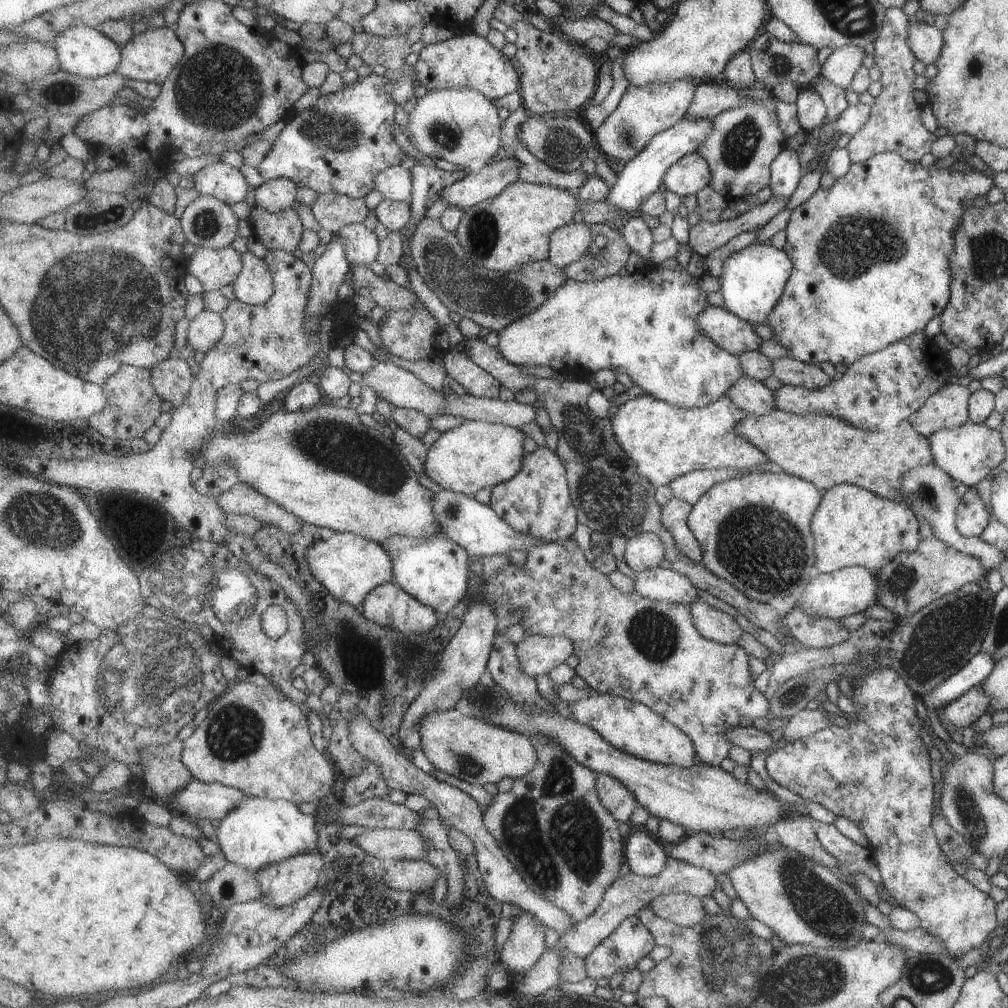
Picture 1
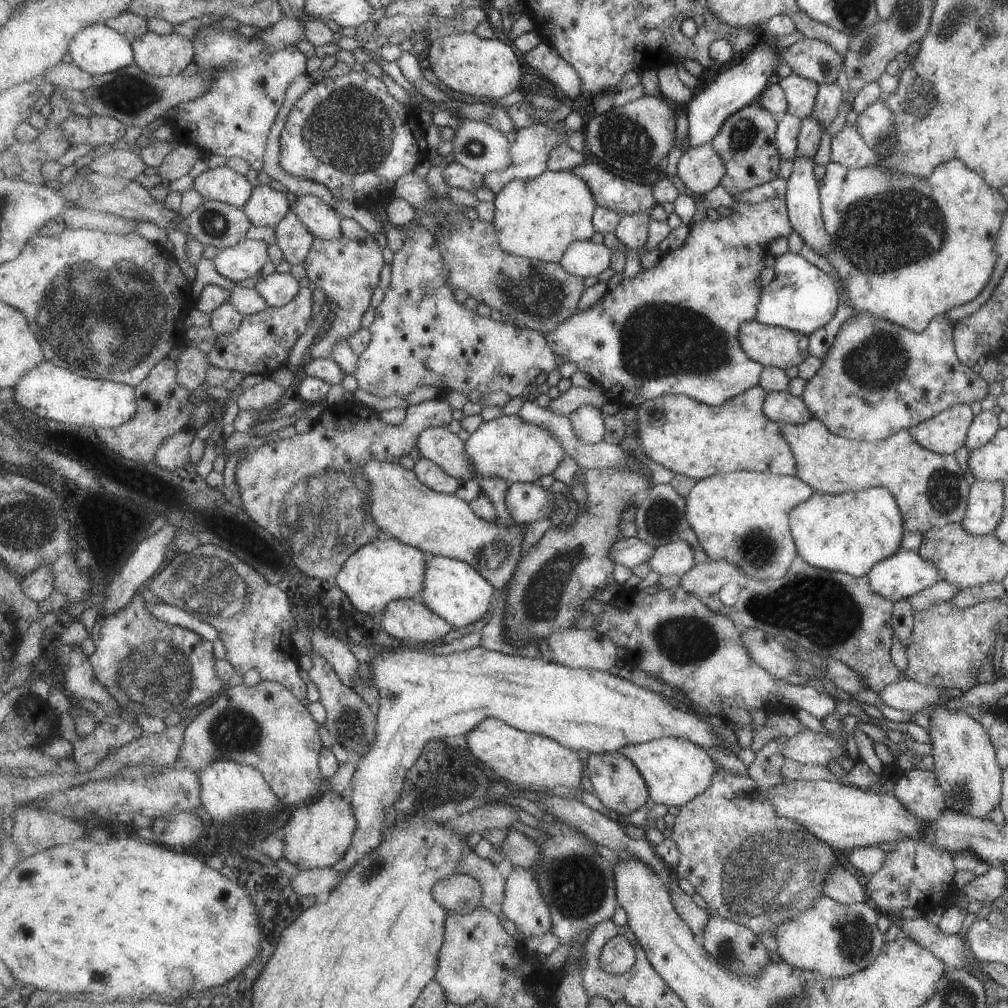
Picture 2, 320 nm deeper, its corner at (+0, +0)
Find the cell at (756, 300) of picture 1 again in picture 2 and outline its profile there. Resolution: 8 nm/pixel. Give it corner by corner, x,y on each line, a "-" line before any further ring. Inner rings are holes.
786,252
775,257
774,277
762,290
758,321
774,327
810,335
830,322
837,308
837,288
825,272
806,258

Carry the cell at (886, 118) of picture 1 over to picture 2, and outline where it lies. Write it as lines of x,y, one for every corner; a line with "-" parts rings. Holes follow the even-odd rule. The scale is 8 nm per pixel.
879,96
871,106
858,114
855,121
858,133
871,148
875,143
886,139
894,125
893,113
882,103
882,100
883,96

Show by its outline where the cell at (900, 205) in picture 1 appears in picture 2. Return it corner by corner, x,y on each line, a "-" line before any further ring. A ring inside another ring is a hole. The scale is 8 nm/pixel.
951,159
944,163
939,163
932,170
932,174
927,179
918,179
913,175
901,175
892,171
885,171
873,165
865,165
858,169
848,169
837,163
827,163
823,177
817,181
818,199
824,231
830,238
830,250
823,257
837,272
841,284
845,286
845,294
849,296
849,304
853,307
854,314
859,312
871,313
877,319
883,319
900,327
918,333
925,330
927,324
934,316
946,313
950,308
975,298
979,291
985,286
993,270
996,254
994,244
1000,229
1004,214
1007,212
1007,204
1001,198
997,189
987,186
979,173
968,169
962,161

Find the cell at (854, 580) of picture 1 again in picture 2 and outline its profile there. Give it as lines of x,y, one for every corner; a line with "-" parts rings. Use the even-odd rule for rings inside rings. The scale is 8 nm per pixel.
899,549
875,563
865,576
874,593
892,602
905,599
940,580
936,566
910,549

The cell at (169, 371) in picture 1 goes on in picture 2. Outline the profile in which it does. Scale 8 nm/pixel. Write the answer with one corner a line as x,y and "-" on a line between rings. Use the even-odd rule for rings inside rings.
187,346
182,349
177,358
180,366
178,381
189,390
197,390
203,382
207,382
210,360
208,353
195,347

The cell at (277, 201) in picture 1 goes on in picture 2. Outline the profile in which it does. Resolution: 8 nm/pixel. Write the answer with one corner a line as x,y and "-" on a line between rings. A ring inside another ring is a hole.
259,185
244,206
252,224
260,227
275,227
291,212
289,198
283,188
277,185

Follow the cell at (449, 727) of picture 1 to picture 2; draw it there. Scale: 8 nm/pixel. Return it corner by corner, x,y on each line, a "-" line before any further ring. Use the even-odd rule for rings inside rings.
491,718
485,719
465,739
467,748
479,760
479,764
491,770
501,783
507,782
507,786
518,786
519,789
538,788
550,794
561,787
581,788
581,778
585,772
585,766
581,762
584,754
567,748
552,738
528,733
501,719

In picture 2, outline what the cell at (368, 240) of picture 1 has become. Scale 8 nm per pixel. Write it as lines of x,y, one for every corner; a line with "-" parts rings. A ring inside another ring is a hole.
302,196
292,206
292,210
316,238
332,241
343,235
342,216
318,196

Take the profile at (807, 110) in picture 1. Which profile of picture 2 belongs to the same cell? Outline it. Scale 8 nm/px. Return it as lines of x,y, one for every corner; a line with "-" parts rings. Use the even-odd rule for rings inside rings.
790,73
779,80
778,85
786,98
786,112
800,119
807,117
812,111
818,84

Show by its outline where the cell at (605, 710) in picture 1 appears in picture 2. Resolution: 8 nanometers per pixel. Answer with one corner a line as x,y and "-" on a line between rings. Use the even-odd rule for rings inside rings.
663,737
646,743
622,748
643,773
649,787
650,798
657,805
678,806
702,795
714,782
718,766
707,751
698,744
679,737

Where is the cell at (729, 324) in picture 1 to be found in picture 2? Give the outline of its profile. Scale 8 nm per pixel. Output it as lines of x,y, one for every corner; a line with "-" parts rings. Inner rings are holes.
758,320
742,324
740,340
745,352
763,367
785,370
807,358
807,335

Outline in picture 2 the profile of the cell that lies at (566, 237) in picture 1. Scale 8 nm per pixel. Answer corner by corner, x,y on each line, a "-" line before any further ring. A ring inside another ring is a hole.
576,241
561,259
568,273
581,278
595,276
599,278
612,266
614,252
602,243

